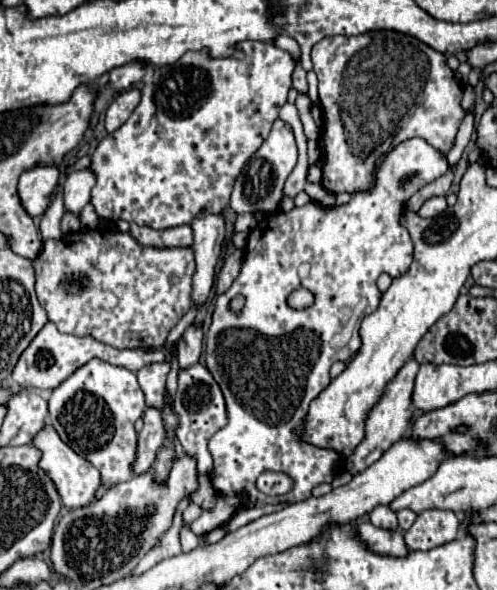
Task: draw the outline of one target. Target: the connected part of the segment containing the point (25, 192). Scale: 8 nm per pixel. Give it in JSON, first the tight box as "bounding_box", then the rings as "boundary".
{"bounding_box":[18,167,60,217],"boundary":[[[34,167],[20,175],[18,197],[30,217],[38,217],[48,209],[58,181],[60,171],[56,167]]]}

